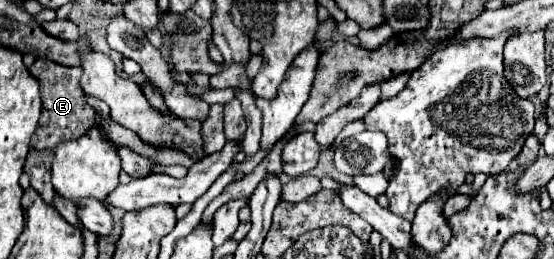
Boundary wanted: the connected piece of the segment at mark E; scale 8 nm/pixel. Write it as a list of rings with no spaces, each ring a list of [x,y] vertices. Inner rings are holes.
[[[38,58],[28,68],[28,72],[38,80],[40,94],[42,94],[42,116],[40,116],[40,122],[38,122],[38,130],[36,130],[34,138],[32,138],[34,148],[38,148],[38,150],[44,150],[44,148],[54,150],[58,146],[58,142],[76,140],[90,126],[94,126],[96,110],[86,104],[86,94],[80,88],[82,68],[78,68],[78,66],[68,68],[68,66],[60,66],[60,64]]]

